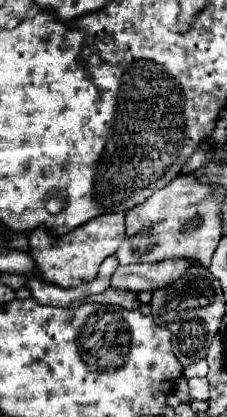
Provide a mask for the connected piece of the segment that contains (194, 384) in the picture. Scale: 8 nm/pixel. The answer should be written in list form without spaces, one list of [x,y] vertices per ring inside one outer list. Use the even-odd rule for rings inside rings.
[[[188,379],[190,401],[208,401],[208,381],[206,379]]]

